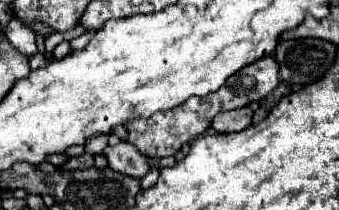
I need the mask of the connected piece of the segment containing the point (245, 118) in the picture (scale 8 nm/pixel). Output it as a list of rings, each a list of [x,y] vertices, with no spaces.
[[[240,107],[228,113],[218,113],[212,119],[212,129],[216,133],[234,133],[234,131],[242,131],[250,125],[252,119],[252,109],[250,107]]]

